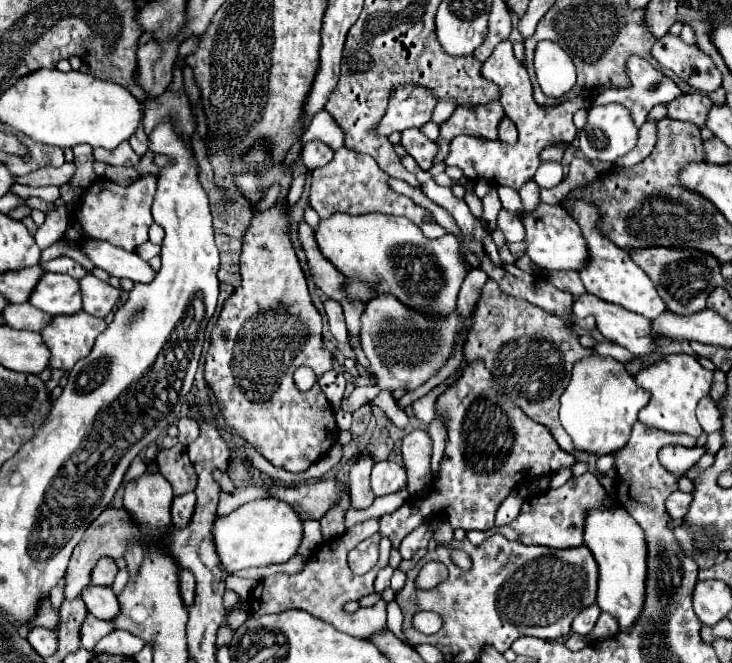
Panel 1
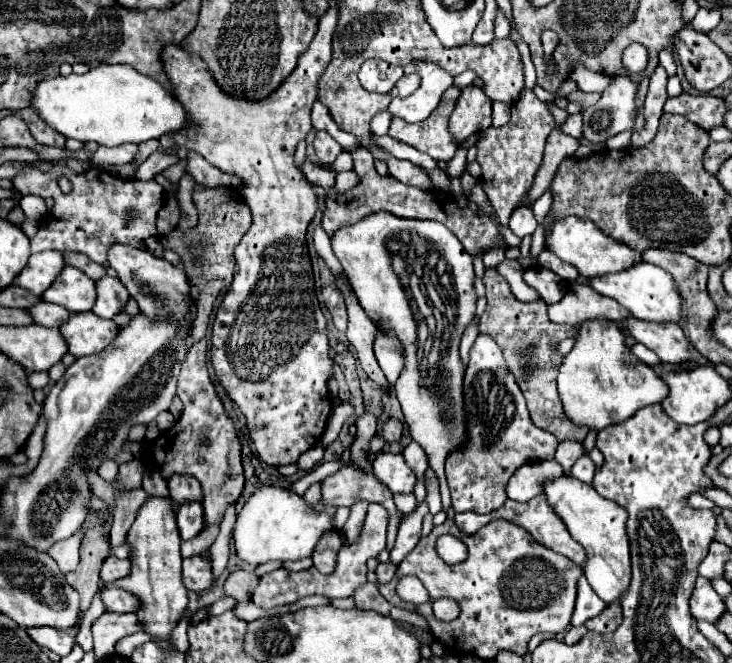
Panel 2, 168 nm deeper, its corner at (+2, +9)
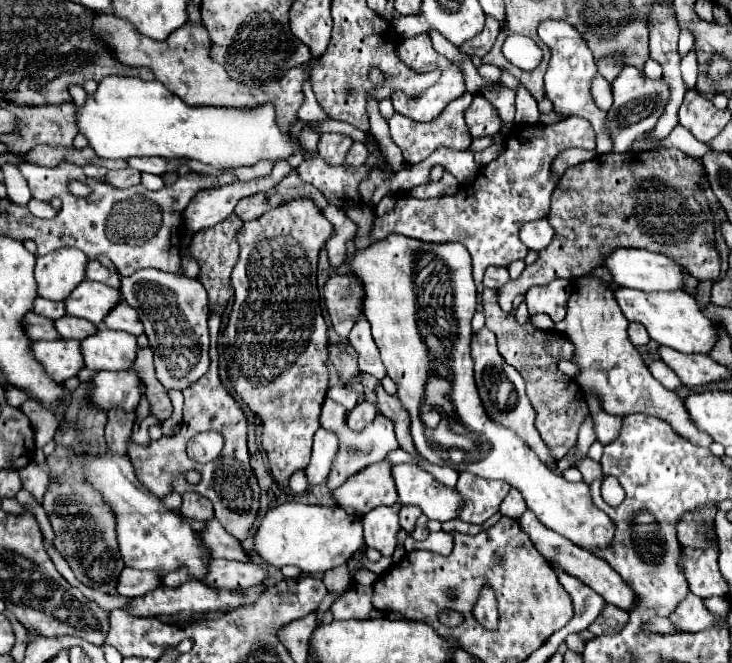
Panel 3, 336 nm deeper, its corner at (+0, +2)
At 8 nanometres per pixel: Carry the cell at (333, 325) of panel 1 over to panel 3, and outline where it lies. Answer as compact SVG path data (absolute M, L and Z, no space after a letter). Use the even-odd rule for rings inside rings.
M335 273L327 279L325 287L325 303L331 315L333 329L347 337L351 327L361 315L363 309L363 285L353 273Z

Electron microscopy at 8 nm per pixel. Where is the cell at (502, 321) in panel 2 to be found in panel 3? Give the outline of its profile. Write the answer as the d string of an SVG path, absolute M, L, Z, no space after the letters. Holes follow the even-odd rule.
M493 289L483 291L483 315L487 319L485 327L489 327L497 335L499 353L509 365L513 365L521 373L527 385L527 397L531 399L531 405L537 411L537 431L551 449L553 461L563 459L567 451L575 445L579 425L589 413L583 389L579 389L579 385L571 377L561 373L557 367L561 359L571 361L571 357L575 355L575 347L571 345L571 341L567 341L565 335L555 331L541 331L533 327L531 321L519 325L511 313L505 313L499 307L497 293Z

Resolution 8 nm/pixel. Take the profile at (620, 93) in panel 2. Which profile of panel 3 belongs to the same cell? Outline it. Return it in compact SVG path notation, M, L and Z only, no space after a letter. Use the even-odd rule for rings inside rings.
M625 65L621 75L613 81L613 97L615 97L615 103L609 109L607 129L613 139L613 151L623 153L623 151L629 151L631 145L643 133L647 133L655 127L655 121L659 121L659 117L663 115L667 97L671 97L671 89L667 89L667 83L663 81L663 77L651 81L645 77L643 71L631 67L631 65Z

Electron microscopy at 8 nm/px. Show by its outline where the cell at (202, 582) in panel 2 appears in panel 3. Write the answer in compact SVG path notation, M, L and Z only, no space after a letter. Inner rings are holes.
M227 559L211 561L209 575L203 583L215 589L249 589L253 585L261 585L269 573L253 563L239 563Z

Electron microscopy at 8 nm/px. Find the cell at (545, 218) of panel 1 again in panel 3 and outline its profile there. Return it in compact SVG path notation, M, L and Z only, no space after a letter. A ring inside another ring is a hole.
M615 249L611 255L607 255L605 267L611 269L617 285L623 285L629 289L639 289L639 291L683 289L685 275L687 275L685 267L681 267L671 257L665 257L661 253L653 253L653 251L645 251L645 249Z

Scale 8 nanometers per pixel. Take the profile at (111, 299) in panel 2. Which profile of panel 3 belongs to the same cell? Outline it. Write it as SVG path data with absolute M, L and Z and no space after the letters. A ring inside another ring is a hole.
M121 301L105 319L103 319L107 329L119 329L127 331L131 335L141 335L143 333L143 323L133 307L129 307L125 301Z

